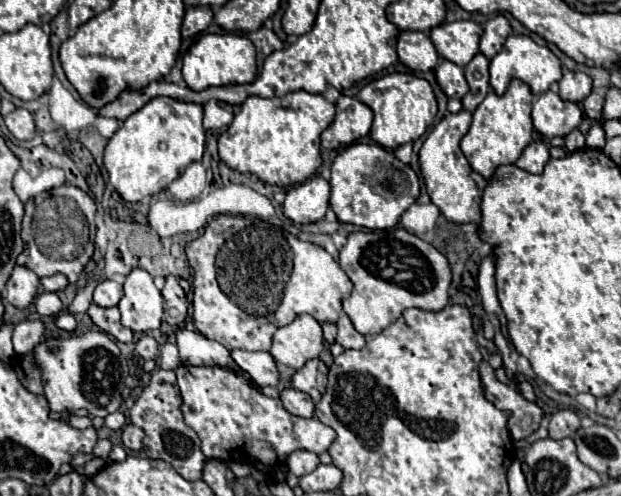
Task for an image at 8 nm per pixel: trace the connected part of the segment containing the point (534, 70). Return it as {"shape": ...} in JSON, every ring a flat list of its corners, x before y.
{"shape":[[510,36,504,48,490,60,490,86,496,94,504,94,512,78,530,84,534,94,542,94,550,88,552,82,558,82,562,78,562,66,550,48,536,44,530,36]]}

